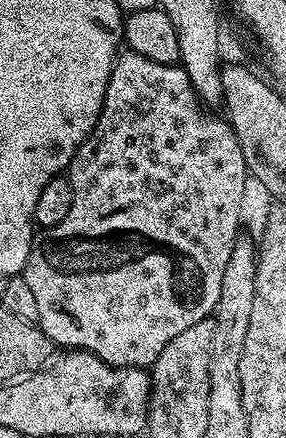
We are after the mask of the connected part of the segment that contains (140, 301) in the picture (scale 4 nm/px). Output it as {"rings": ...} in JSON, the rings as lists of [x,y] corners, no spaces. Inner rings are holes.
{"rings":[[[130,50],[120,51],[115,57],[99,121],[71,160],[69,179],[73,186],[73,206],[69,206],[68,216],[57,222],[57,226],[36,231],[35,237],[31,239],[29,258],[21,273],[25,282],[29,282],[37,302],[37,326],[50,338],[52,345],[59,347],[60,344],[63,350],[91,352],[106,364],[118,368],[147,370],[155,363],[157,354],[161,354],[161,350],[165,350],[165,346],[169,346],[177,334],[189,330],[193,322],[201,322],[214,313],[221,298],[221,278],[225,278],[225,266],[229,263],[233,246],[241,232],[239,211],[243,208],[249,173],[245,154],[241,154],[241,142],[237,142],[237,134],[231,125],[226,119],[206,116],[202,110],[201,101],[189,82],[189,74],[179,64],[149,62],[149,58],[141,58],[141,54]]]}

